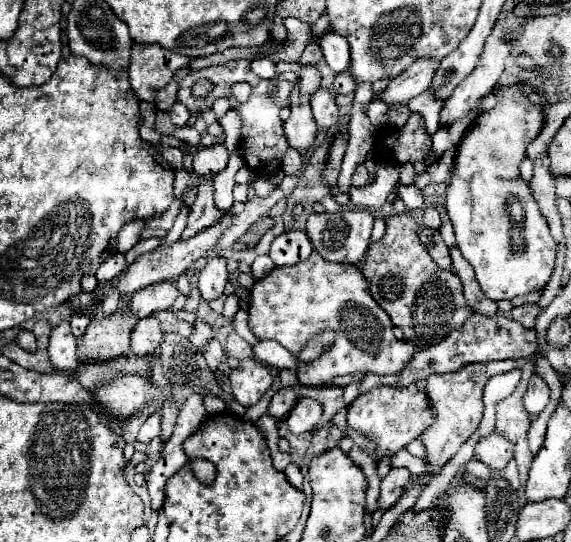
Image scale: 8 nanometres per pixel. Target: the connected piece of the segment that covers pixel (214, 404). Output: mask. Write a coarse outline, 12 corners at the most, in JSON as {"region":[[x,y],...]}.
{"region":[[204,395],[204,407],[208,413],[226,411],[220,397]]}

